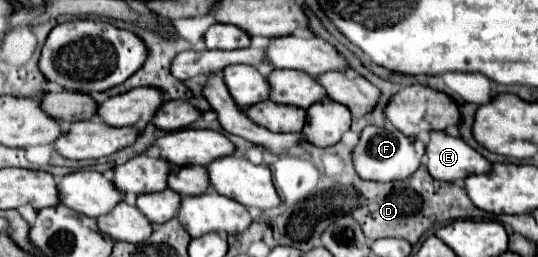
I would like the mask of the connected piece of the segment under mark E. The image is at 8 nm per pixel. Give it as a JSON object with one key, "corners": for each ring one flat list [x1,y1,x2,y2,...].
{"corners":[[444,131,430,133,426,145,428,171,434,179,442,181,462,181,468,175,488,173,492,165,460,137,452,137]]}

